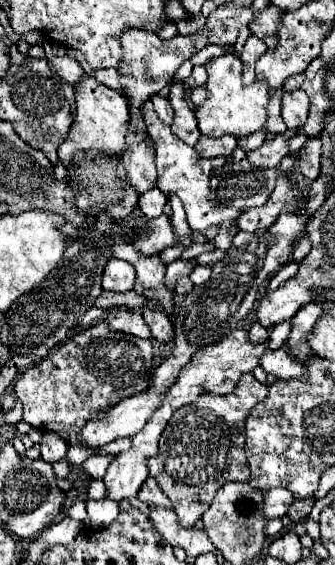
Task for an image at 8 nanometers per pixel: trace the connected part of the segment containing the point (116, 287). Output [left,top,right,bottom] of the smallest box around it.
[103,259,135,291]

